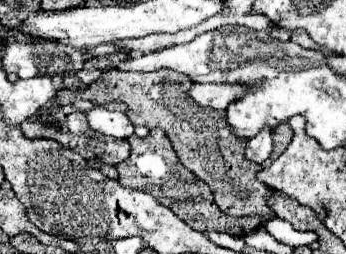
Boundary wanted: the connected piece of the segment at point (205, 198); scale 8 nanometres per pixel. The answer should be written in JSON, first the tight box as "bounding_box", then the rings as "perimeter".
{"bounding_box":[117,129,261,236],"perimeter":[[[153,129],[147,137],[131,135],[127,141],[131,145],[131,155],[127,161],[117,165],[119,183],[123,183],[125,187],[135,187],[137,191],[145,191],[153,195],[159,203],[169,207],[179,219],[183,219],[195,231],[217,231],[244,236],[259,227],[261,217],[258,215],[239,217],[239,219],[233,217],[230,219],[225,215],[213,201],[209,187],[203,181],[199,181],[185,165],[179,163],[179,157],[175,155],[171,141],[161,129]]]}

